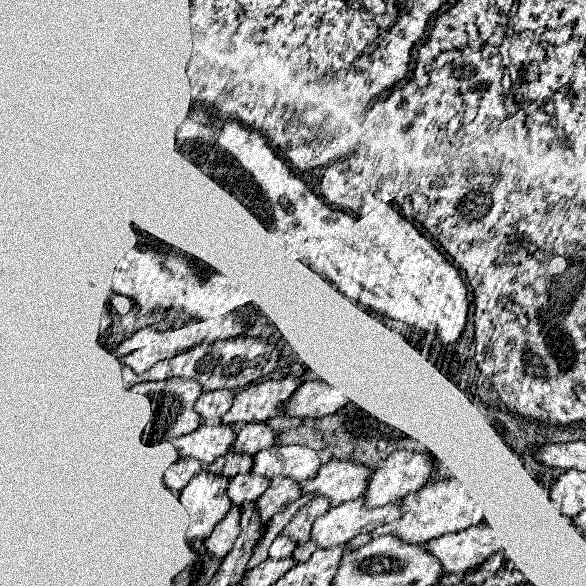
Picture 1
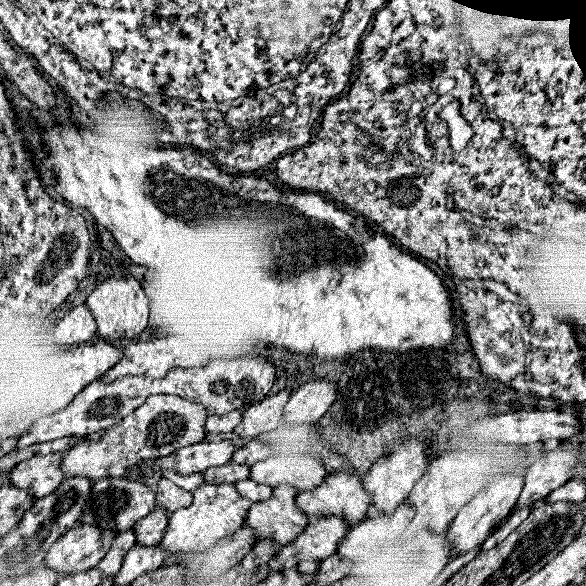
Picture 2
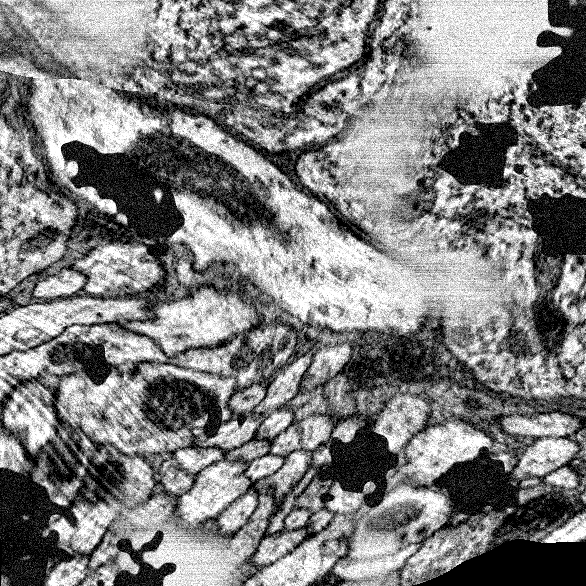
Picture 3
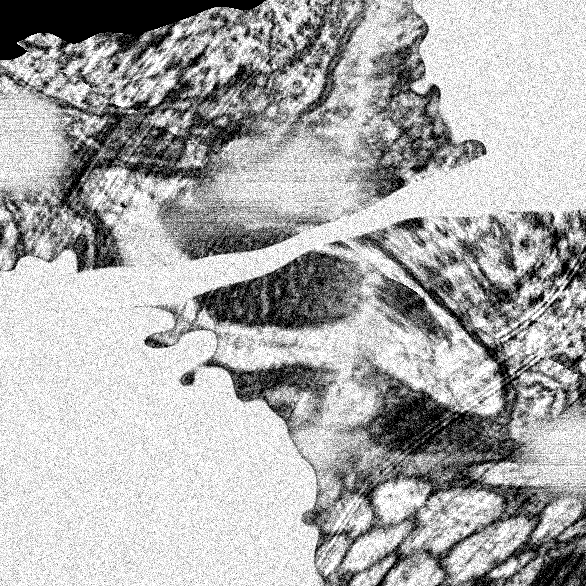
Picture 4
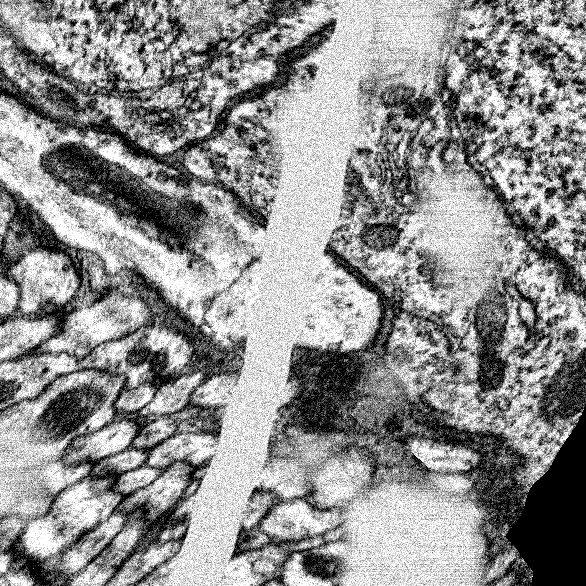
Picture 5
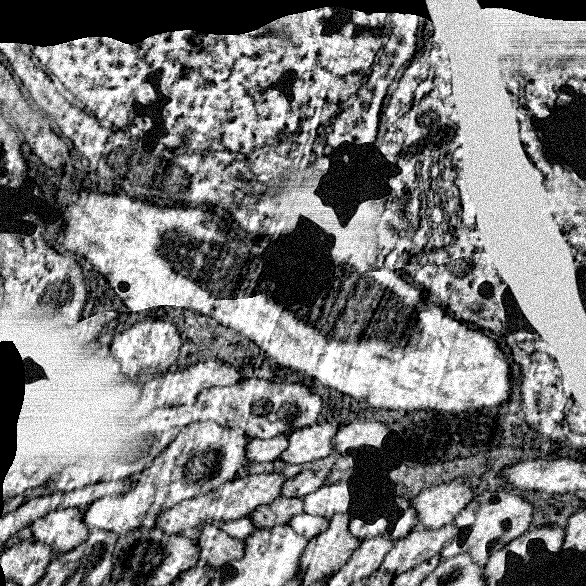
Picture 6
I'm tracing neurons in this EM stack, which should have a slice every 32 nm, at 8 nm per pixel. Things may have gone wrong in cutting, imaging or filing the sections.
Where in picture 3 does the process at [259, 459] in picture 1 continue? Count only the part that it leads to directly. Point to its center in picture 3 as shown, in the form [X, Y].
[312, 432]

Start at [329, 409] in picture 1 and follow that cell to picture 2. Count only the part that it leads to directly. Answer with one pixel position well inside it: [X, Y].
[307, 405]

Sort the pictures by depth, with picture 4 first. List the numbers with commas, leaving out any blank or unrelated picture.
4, 6, 2, 5, 3, 1

